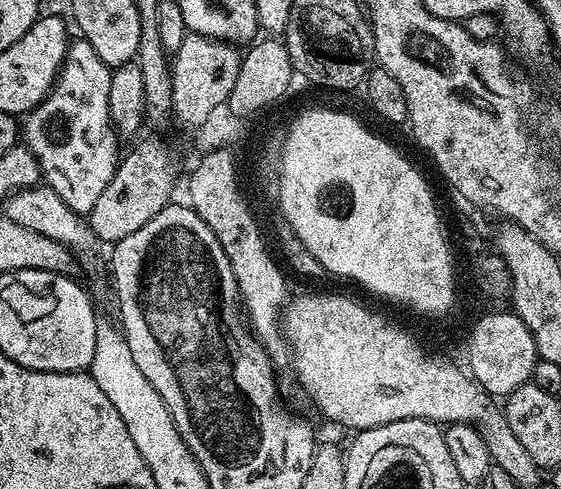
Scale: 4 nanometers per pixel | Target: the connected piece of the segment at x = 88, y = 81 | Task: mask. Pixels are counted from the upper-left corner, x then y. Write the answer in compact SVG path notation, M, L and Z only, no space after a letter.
M81 37L70 40L67 55L63 58L55 83L47 93L47 98L28 111L21 123L21 139L25 146L33 153L39 163L39 170L45 176L46 186L55 190L57 197L69 205L78 215L86 216L97 205L97 197L105 190L105 185L113 181L113 173L119 167L121 150L119 151L120 136L111 126L109 117L109 81L112 68L107 66L89 41Z

